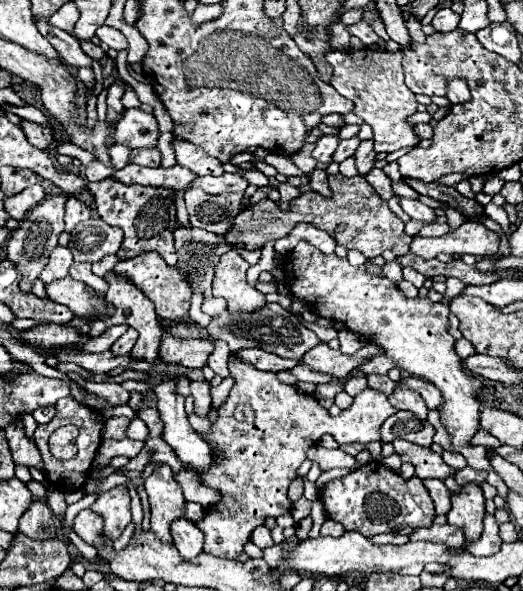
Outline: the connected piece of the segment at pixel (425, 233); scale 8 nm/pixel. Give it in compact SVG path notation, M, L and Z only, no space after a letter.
M435 222L431 225L424 226L418 233L418 236L422 237L438 237L447 234L450 228L447 223Z

